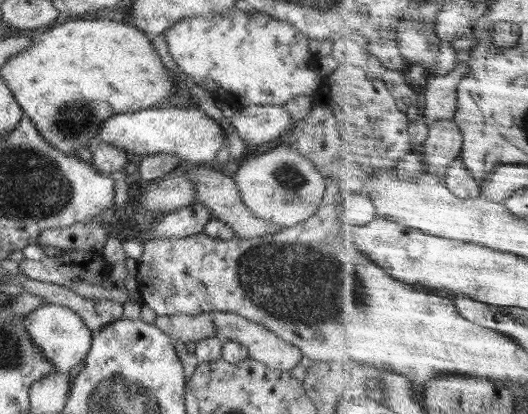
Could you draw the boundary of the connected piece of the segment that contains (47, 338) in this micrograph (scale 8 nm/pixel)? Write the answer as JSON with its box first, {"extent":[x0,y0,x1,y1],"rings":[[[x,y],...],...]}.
{"extent":[24,303,92,373],"rings":[[[48,303],[45,306],[39,306],[24,318],[29,336],[37,348],[46,355],[46,359],[55,365],[56,373],[75,372],[82,366],[84,358],[91,350],[92,332],[76,312],[72,312],[65,306]]]}

